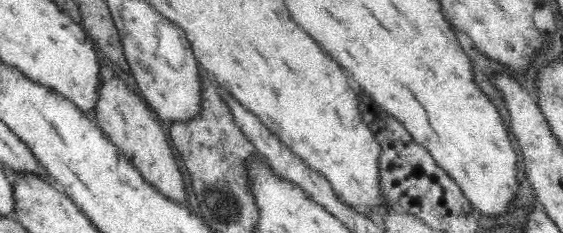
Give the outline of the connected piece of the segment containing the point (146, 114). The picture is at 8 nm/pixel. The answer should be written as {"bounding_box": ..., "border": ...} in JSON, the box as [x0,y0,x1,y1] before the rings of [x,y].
{"bounding_box":[97,76,188,206],"border":[[[112,76],[110,80],[102,78],[100,100],[97,108],[97,126],[104,132],[108,140],[118,148],[154,191],[166,197],[167,200],[180,206],[188,206],[188,194],[184,186],[184,176],[176,164],[174,152],[168,146],[163,124],[155,113],[138,95],[135,95],[122,79]]]}

